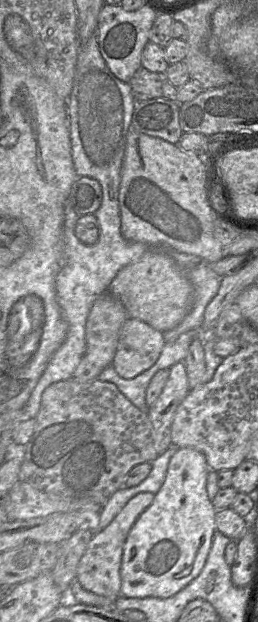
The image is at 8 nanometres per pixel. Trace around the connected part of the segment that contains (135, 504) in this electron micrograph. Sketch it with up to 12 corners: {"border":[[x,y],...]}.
{"border":[[136,494],[96,532],[77,567],[84,589],[120,596],[126,538],[151,505]]}

